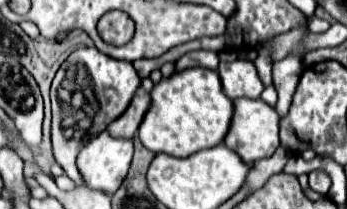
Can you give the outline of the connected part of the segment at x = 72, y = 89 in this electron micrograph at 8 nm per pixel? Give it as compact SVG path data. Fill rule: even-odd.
M95 47L75 49L59 67L51 85L51 105L53 105L51 145L53 145L55 161L79 187L81 187L81 179L79 179L81 175L77 171L75 157L85 145L87 135L95 135L95 129L107 125L101 119L115 121L129 107L139 83L141 79L129 61L107 57Z

